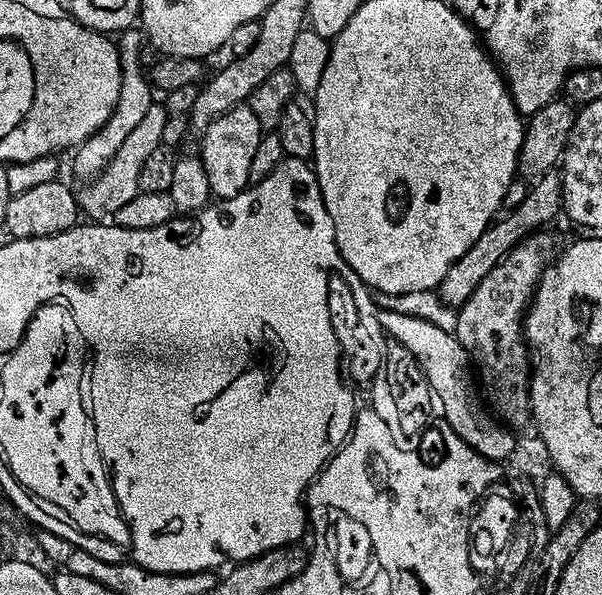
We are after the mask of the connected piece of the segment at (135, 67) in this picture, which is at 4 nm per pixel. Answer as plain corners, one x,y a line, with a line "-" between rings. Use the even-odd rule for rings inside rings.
138,26
122,31
118,38
118,47
121,56
122,84
117,108
101,132
94,134
85,145
79,147
74,156
76,157
74,168
80,177
88,178
86,180
95,180
104,173
130,134
144,122
144,118
156,103
153,85
146,70
144,72
142,68
142,50
146,48
145,31

